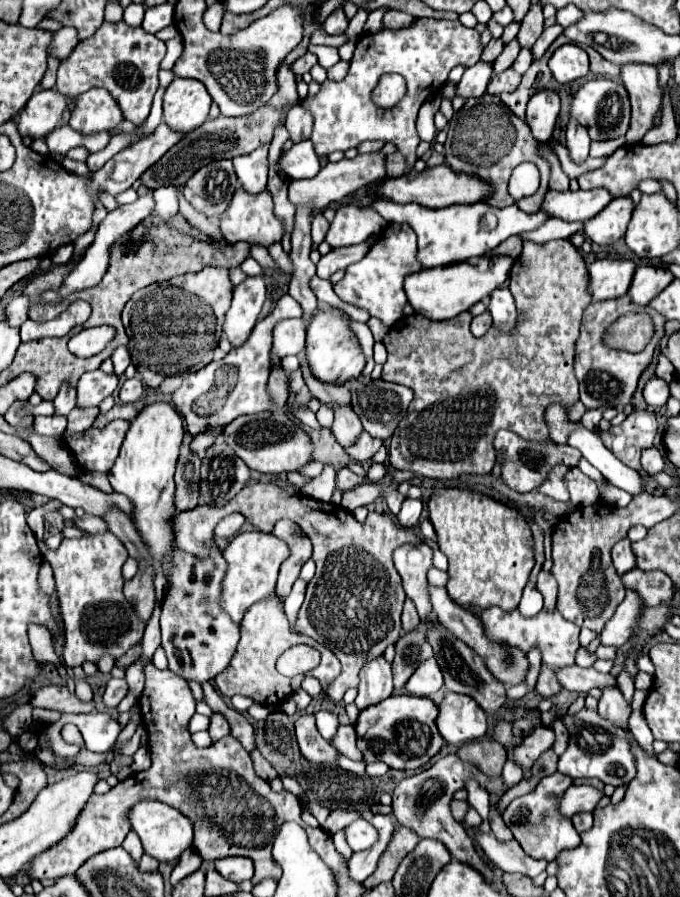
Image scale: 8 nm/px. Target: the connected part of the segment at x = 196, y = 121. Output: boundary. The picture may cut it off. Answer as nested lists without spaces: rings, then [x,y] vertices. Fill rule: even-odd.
[[[175,78],[163,96],[163,122],[179,134],[199,128],[211,108],[211,96],[199,80]]]

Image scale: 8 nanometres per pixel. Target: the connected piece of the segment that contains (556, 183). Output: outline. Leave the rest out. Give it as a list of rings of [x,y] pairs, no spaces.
[[[543,146],[539,152],[541,152],[541,156],[543,156],[543,158],[549,162],[549,166],[551,166],[551,180],[549,180],[549,188],[551,188],[551,190],[561,190],[561,192],[569,190],[569,176],[563,172],[557,154],[551,152],[551,150],[547,150],[545,146]]]

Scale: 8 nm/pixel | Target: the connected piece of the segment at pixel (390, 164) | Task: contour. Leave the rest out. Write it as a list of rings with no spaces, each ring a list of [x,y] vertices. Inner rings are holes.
[[[393,152],[385,158],[385,168],[387,168],[387,178],[399,178],[405,174],[405,162],[399,152]]]

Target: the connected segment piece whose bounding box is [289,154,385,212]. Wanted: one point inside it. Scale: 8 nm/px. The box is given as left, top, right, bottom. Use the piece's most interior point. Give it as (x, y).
(335, 180)

